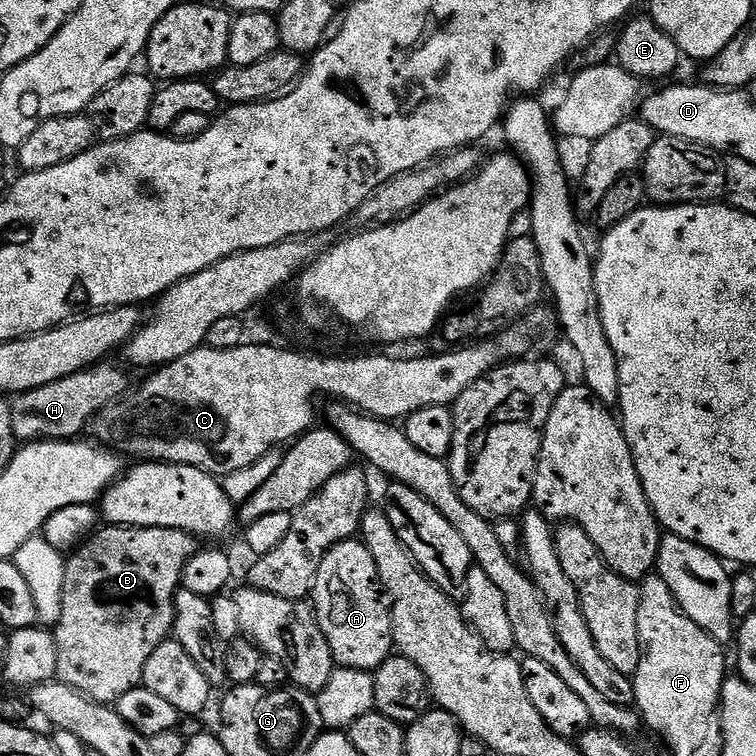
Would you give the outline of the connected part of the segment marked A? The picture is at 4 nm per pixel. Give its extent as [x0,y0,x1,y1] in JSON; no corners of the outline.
[310,539,393,674]

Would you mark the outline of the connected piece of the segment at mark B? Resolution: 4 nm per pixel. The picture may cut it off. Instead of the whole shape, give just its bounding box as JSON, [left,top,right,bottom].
[54,526,198,706]

